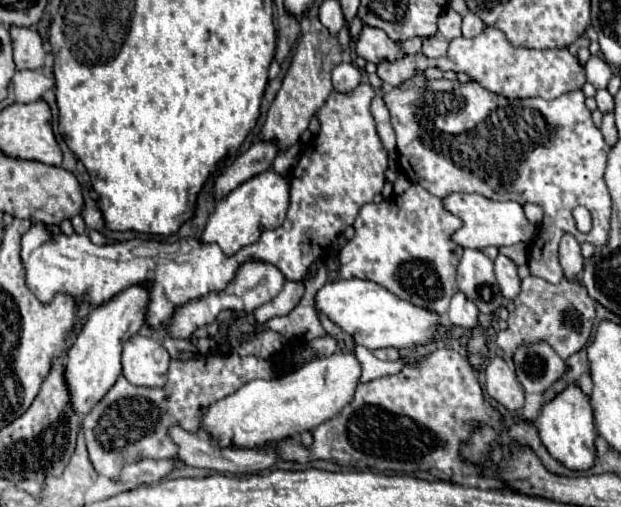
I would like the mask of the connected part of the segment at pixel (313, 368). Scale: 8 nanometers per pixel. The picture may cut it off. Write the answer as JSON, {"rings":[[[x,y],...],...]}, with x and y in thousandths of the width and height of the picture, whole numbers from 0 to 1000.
{"rings":[[[557,667],[557,679],[551,690],[541,690],[535,702],[525,706],[506,706],[483,722],[480,730],[457,738],[444,750],[406,750],[396,761],[390,761],[383,773],[345,793],[329,809],[325,824],[325,848],[348,868],[348,876],[357,884],[367,884],[370,876],[377,884],[409,884],[425,872],[444,872],[461,860],[480,860],[486,848],[506,848],[519,832],[544,821],[554,801],[560,801],[570,785],[570,769],[580,757],[583,722],[576,706],[570,702],[570,667]]]}

